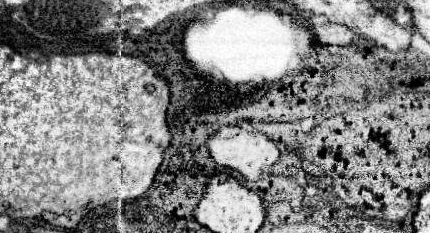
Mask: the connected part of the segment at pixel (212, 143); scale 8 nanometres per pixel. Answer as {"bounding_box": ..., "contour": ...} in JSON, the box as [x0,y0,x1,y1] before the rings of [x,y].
{"bounding_box":[208,126,280,182],"contour":[[[224,126],[222,130],[218,130],[218,134],[208,138],[208,148],[210,148],[210,156],[220,166],[238,170],[246,180],[252,180],[252,182],[258,182],[264,174],[268,174],[270,168],[280,158],[280,150],[278,150],[274,140],[270,140],[262,132],[248,132],[240,126]]]}

